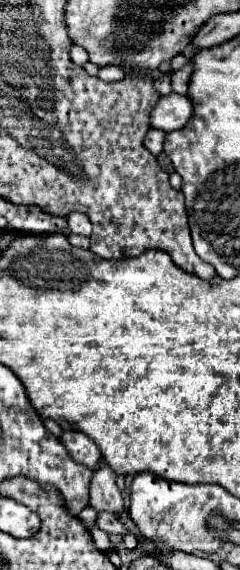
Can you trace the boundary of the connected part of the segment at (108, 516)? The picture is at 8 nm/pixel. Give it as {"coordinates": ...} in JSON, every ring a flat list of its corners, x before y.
{"coordinates":[[103,511,103,513,97,513,97,527,107,531,107,533,115,533,115,535,125,535,129,533,115,517,115,513,109,513,109,511]]}

